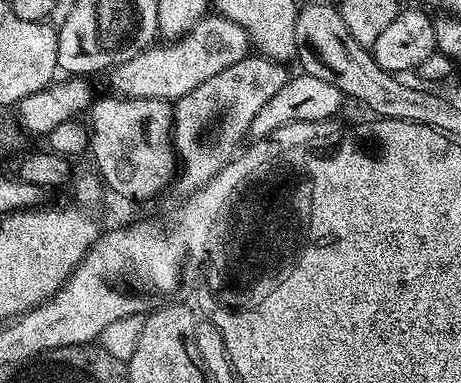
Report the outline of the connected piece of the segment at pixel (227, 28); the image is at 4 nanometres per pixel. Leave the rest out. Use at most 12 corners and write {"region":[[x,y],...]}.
{"region":[[208,16],[110,71],[124,98],[178,100],[252,53]]}

